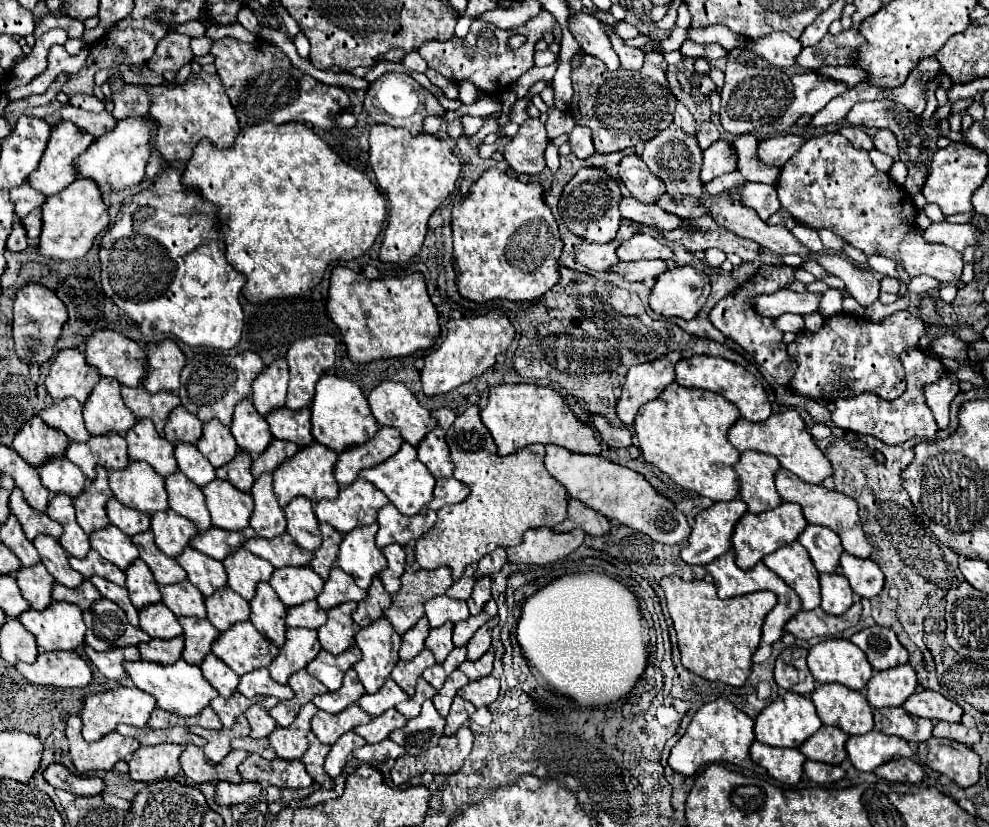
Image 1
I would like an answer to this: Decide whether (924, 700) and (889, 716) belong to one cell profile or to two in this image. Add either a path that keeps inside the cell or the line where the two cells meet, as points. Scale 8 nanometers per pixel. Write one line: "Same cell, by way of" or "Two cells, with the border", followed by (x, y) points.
Two cells, with the border (902, 706), (910, 715), (930, 719), (933, 722)

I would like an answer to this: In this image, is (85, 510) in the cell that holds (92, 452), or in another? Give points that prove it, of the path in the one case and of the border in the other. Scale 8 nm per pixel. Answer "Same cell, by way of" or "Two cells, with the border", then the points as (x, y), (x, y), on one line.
Two cells, with the border (88, 481), (94, 480), (96, 478), (95, 468), (98, 465), (105, 467), (107, 470)

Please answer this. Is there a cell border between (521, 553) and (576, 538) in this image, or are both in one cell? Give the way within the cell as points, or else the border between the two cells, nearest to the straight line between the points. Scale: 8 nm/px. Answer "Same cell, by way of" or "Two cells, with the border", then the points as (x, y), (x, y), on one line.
Same cell, by way of (547, 543)

